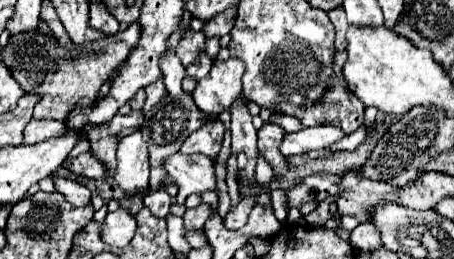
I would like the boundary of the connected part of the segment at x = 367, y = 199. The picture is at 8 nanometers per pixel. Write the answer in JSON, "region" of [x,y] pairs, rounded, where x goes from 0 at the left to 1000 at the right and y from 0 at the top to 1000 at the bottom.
{"region":[[[760,664],[751,680],[751,726],[756,726],[751,749],[738,764],[738,788],[747,795],[747,826],[782,826],[795,857],[813,857],[813,811],[822,811],[822,795],[852,788],[852,780],[839,780],[844,749],[870,734],[848,703],[822,703],[822,695],[795,687],[795,664]]]}

